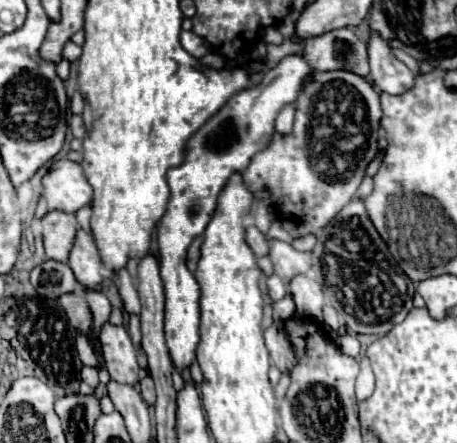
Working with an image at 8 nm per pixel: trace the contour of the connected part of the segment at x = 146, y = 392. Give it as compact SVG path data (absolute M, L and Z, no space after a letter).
M148 375L146 379L140 381L140 393L142 393L142 399L150 405L154 405L154 397L156 397L156 391L154 391L154 381L152 377Z

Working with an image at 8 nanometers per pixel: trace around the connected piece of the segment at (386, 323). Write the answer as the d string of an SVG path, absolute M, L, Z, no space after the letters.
M350 201L328 223L326 231L330 231L330 237L322 247L318 269L326 299L340 311L350 331L386 335L412 309L414 283L390 255L386 243L370 223L362 201Z

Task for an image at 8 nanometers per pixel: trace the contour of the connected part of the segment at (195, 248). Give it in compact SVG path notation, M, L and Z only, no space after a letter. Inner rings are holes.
M196 237L194 241L192 241L192 245L190 245L190 249L188 249L188 269L190 271L194 271L196 269L196 263L198 263L198 259L200 259L200 245L202 245L202 237Z

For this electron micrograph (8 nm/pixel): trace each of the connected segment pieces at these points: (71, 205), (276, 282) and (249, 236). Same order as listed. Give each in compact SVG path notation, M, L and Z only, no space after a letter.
M62 159L50 167L44 183L44 199L50 209L76 213L92 203L92 187L78 163Z
M270 275L268 277L268 291L270 291L272 301L278 301L278 299L282 299L286 295L286 285L278 275Z
M254 225L246 227L246 243L250 245L250 249L254 251L256 257L264 257L270 253L270 245L268 245L268 239L264 233L260 233Z

